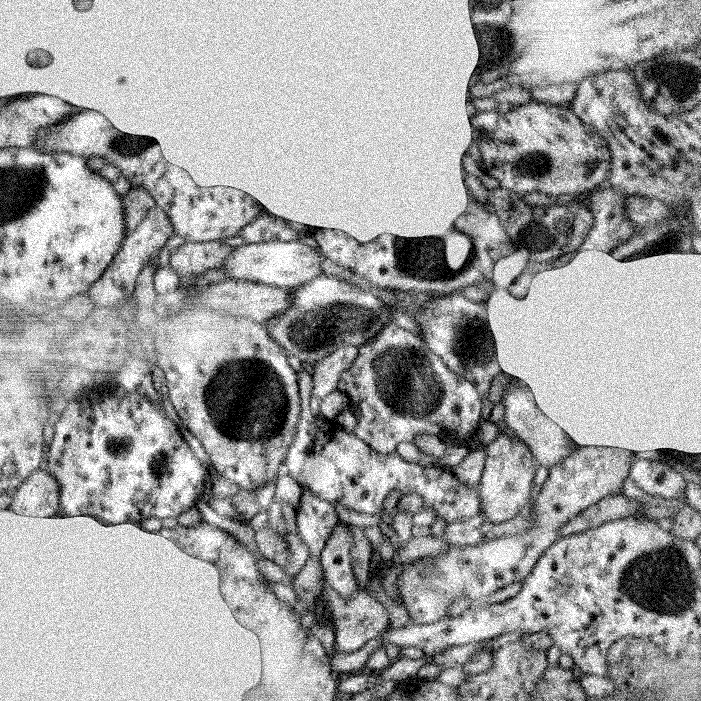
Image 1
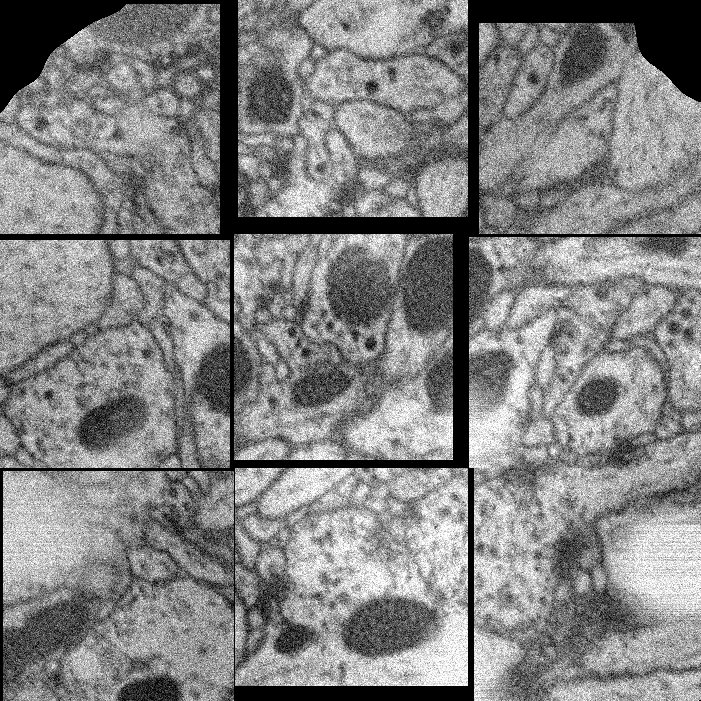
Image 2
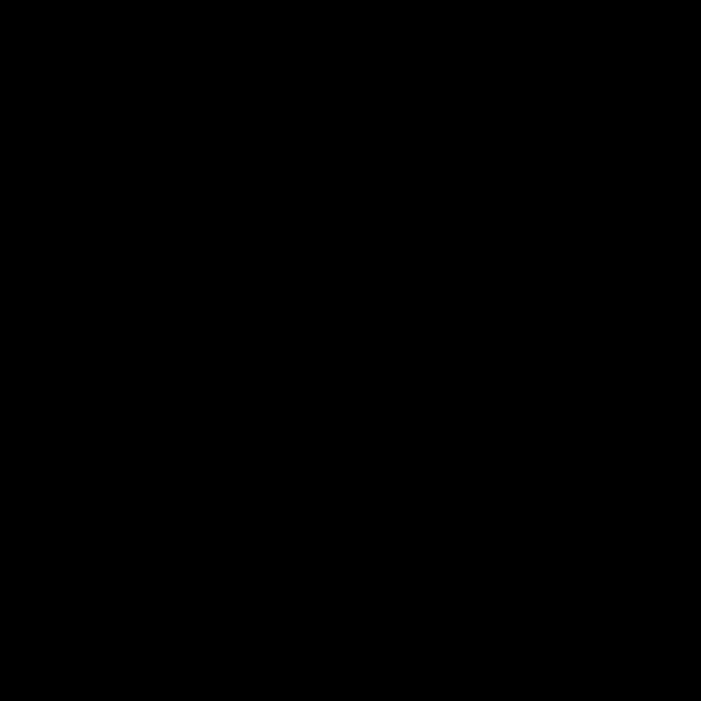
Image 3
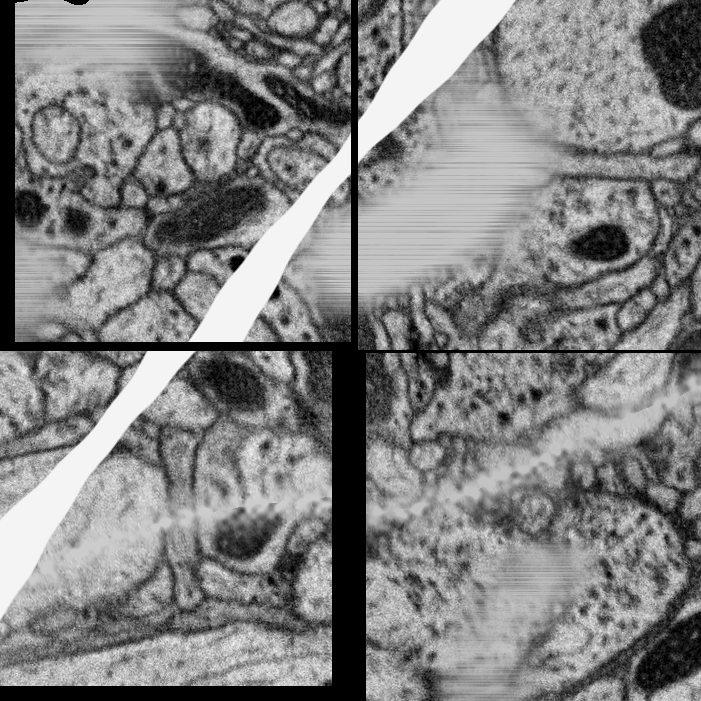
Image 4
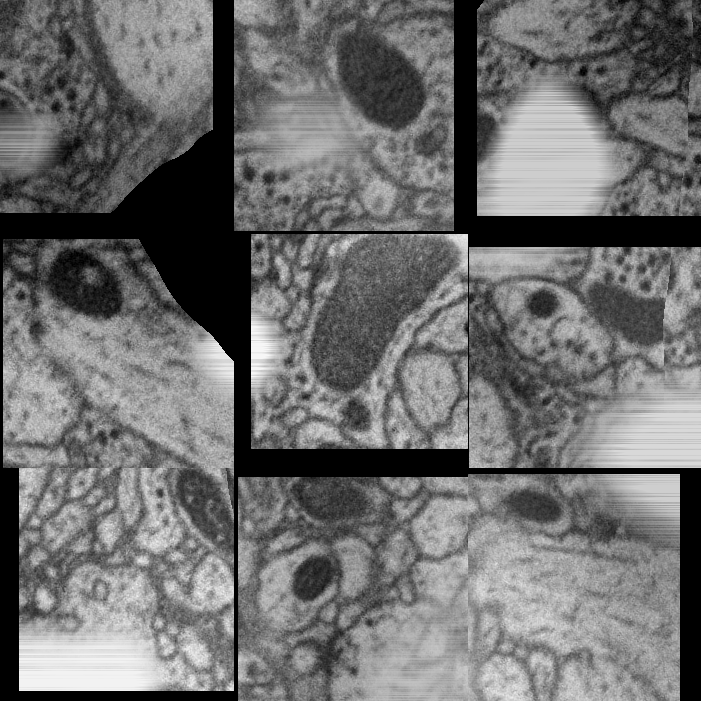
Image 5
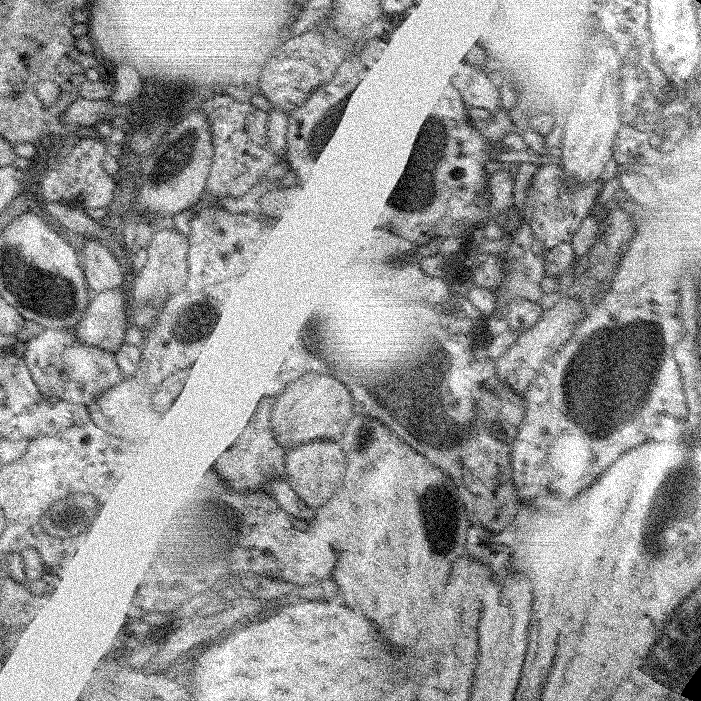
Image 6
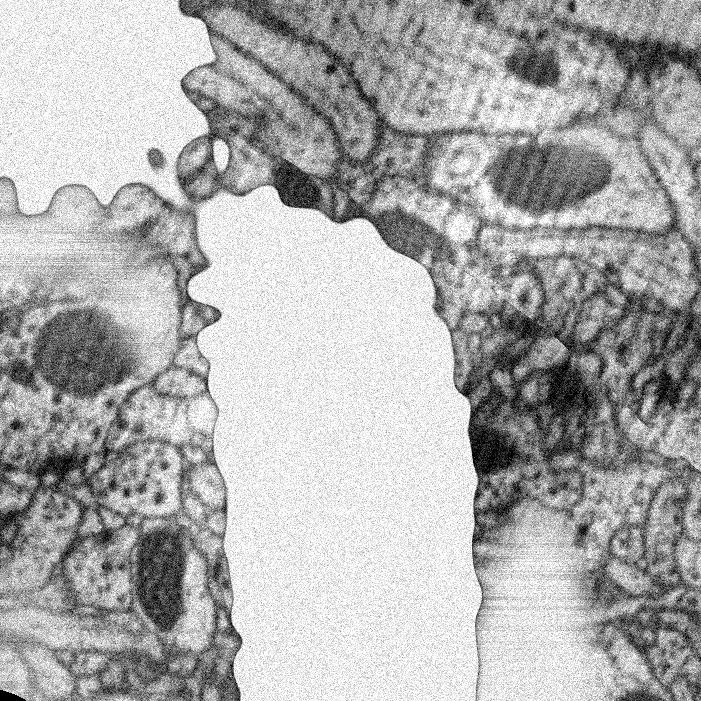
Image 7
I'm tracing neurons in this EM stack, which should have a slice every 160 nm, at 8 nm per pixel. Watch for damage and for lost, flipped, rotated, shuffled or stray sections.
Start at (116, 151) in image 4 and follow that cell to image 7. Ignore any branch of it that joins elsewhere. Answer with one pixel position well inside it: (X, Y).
(46, 530)

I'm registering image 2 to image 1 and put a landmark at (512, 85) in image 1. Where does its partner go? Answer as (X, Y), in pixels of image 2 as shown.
(642, 462)

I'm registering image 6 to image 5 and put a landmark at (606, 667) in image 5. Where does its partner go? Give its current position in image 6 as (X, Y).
(335, 666)

